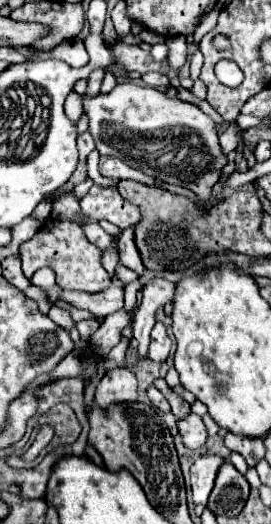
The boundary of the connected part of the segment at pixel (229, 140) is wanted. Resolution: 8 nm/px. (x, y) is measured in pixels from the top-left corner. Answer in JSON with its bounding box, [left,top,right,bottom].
[219,122,237,154]

